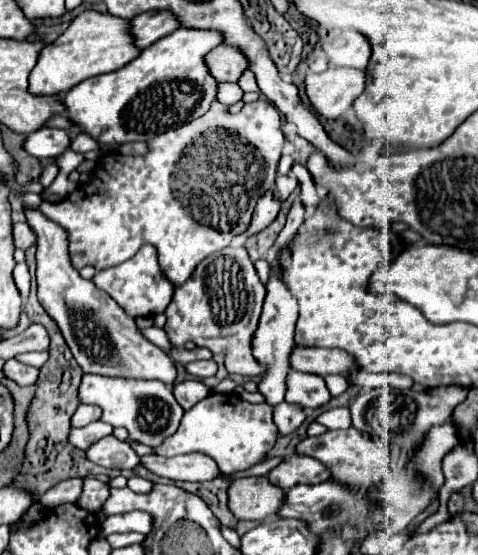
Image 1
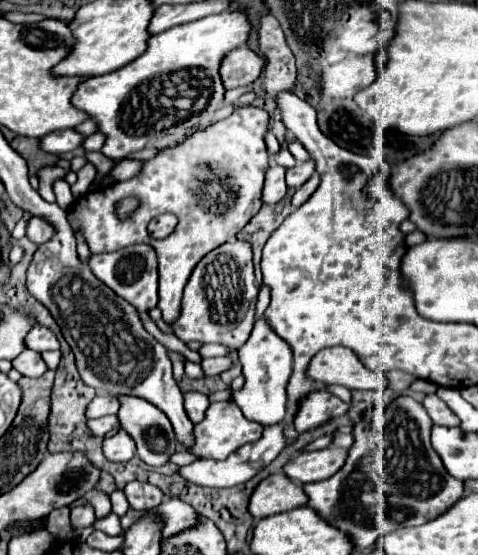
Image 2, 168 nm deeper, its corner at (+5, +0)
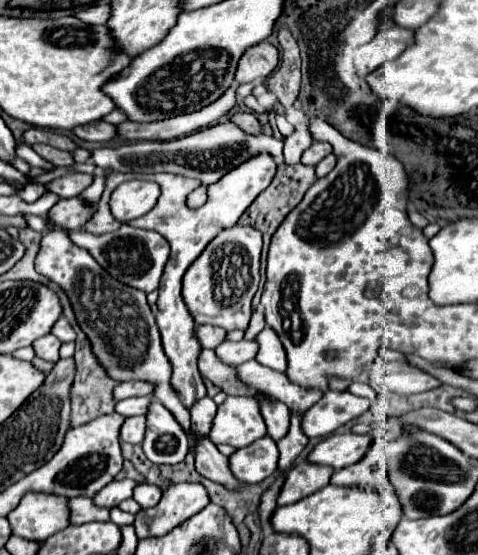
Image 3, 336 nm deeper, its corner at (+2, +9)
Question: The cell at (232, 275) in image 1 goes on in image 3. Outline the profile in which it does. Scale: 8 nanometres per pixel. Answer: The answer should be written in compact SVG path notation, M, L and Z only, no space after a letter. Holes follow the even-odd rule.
M235 225L223 229L187 269L183 277L183 299L197 325L217 325L227 331L247 329L251 299L259 285L261 233L253 227Z

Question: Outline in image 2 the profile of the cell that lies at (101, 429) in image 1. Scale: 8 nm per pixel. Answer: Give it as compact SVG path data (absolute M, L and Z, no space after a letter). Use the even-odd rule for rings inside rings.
M102 416L96 420L88 420L88 430L94 436L106 436L110 430L118 428L118 418L116 416Z

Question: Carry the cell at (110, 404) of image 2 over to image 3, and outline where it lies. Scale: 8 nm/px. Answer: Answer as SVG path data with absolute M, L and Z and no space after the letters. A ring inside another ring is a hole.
M125 381L125 383L117 385L117 389L113 391L113 395L117 397L117 401L121 401L121 399L127 399L127 397L151 395L153 389L155 389L155 385L147 383L147 381Z

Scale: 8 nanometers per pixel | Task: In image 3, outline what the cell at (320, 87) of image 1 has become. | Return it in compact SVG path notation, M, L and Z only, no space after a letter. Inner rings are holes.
M389 25L383 27L373 41L367 45L357 47L355 51L355 69L359 77L369 75L377 67L381 67L387 61L397 59L411 43L413 43L415 31L399 27L399 25Z

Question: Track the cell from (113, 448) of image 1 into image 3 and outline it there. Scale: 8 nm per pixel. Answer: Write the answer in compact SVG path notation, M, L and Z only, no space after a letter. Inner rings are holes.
M139 415L139 417L127 417L123 427L121 427L121 441L127 441L127 443L141 443L143 441L143 435L145 435L145 415Z

